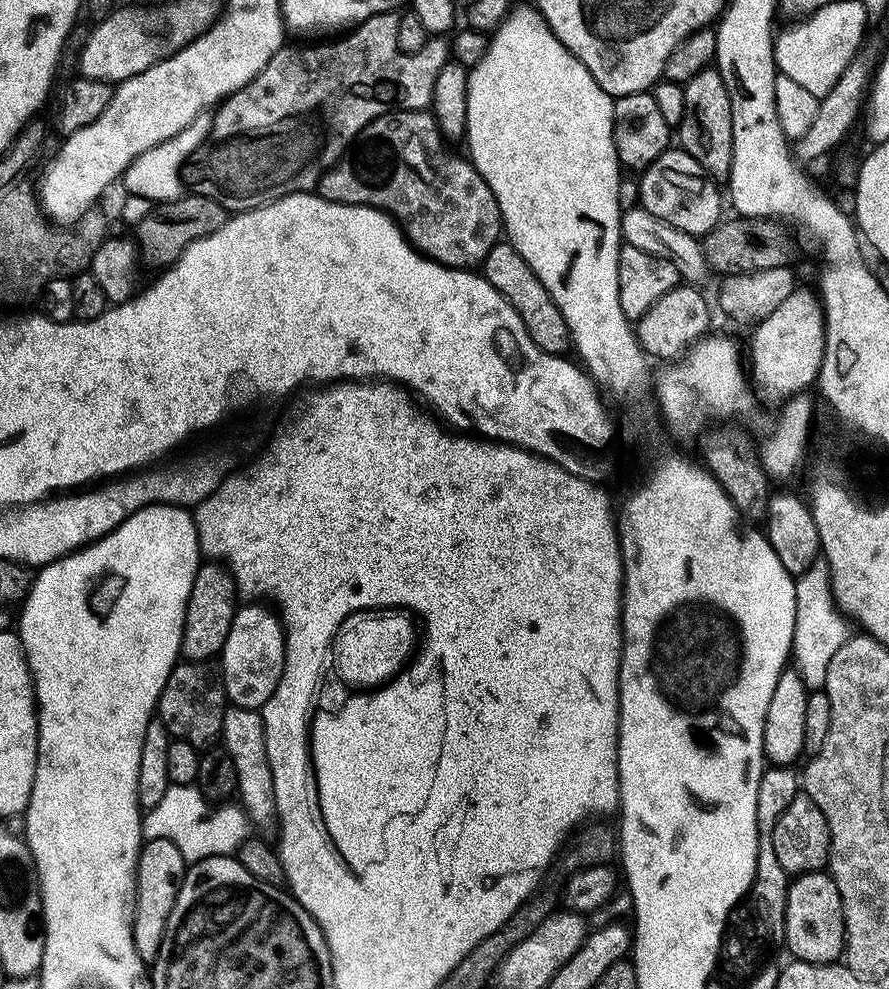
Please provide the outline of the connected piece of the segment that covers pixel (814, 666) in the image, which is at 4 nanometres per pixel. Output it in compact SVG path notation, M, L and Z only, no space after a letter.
M812 564L810 570L795 577L795 581L796 613L790 656L804 685L810 690L820 690L826 682L826 670L830 670L830 658L834 658L834 654L838 654L838 650L842 650L842 646L848 641L850 621L832 597L832 583L828 577L827 564Z

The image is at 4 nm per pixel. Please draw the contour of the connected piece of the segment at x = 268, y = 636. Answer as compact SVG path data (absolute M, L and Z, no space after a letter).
M248 602L237 607L234 622L230 622L230 634L226 634L226 646L220 651L218 667L224 677L224 693L228 696L229 705L238 708L261 709L264 703L274 694L278 682L284 673L284 626L279 615L271 607L260 602Z

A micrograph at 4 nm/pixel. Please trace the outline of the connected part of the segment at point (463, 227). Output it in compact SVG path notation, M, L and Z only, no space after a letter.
M393 110L387 112L385 116L379 116L377 120L367 124L367 126L364 127L363 135L363 139L361 139L347 155L324 173L324 177L320 179L318 185L319 196L324 200L333 200L336 204L361 204L363 208L379 208L380 211L387 212L388 215L400 225L400 229L402 229L405 236L408 237L408 243L411 244L421 256L426 256L428 259L438 262L439 264L444 264L448 268L472 270L477 266L483 265L486 254L498 243L502 236L500 207L494 198L494 194L490 190L490 186L482 178L479 170L472 165L471 159L465 158L463 155L461 155L462 157L455 156L454 153L447 152L447 150L444 149L444 147L446 147L444 133L441 132L436 117L432 115L431 111Z

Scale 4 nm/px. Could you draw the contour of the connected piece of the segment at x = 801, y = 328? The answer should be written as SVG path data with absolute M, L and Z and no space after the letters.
M795 287L753 329L748 364L751 381L758 392L762 391L768 398L785 400L807 391L807 387L819 379L822 354L825 353L825 320L823 305L813 289Z

